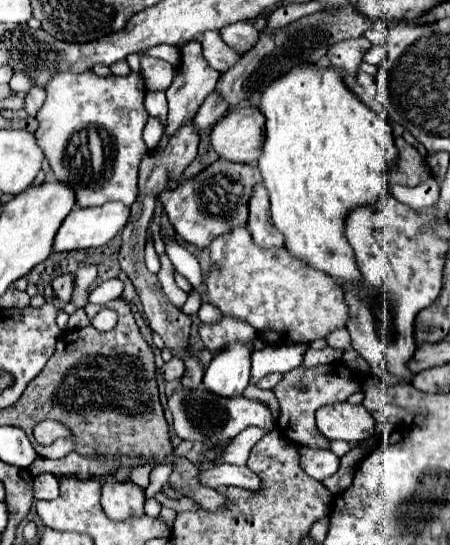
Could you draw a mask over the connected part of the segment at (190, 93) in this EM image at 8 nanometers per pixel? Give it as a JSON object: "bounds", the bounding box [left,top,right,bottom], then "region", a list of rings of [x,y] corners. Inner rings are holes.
{"bounds":[156,39,220,151],"region":[[[194,39],[194,41],[188,41],[182,45],[182,65],[180,65],[180,73],[174,77],[172,85],[166,89],[166,97],[168,97],[168,125],[166,125],[166,131],[162,135],[162,141],[158,143],[156,151],[164,151],[164,147],[168,145],[168,139],[170,135],[174,135],[184,123],[192,121],[196,111],[200,109],[200,105],[204,103],[204,99],[214,91],[216,83],[220,79],[220,73],[214,71],[212,67],[208,67],[204,55],[202,55],[202,47],[200,47],[200,41]]]}

